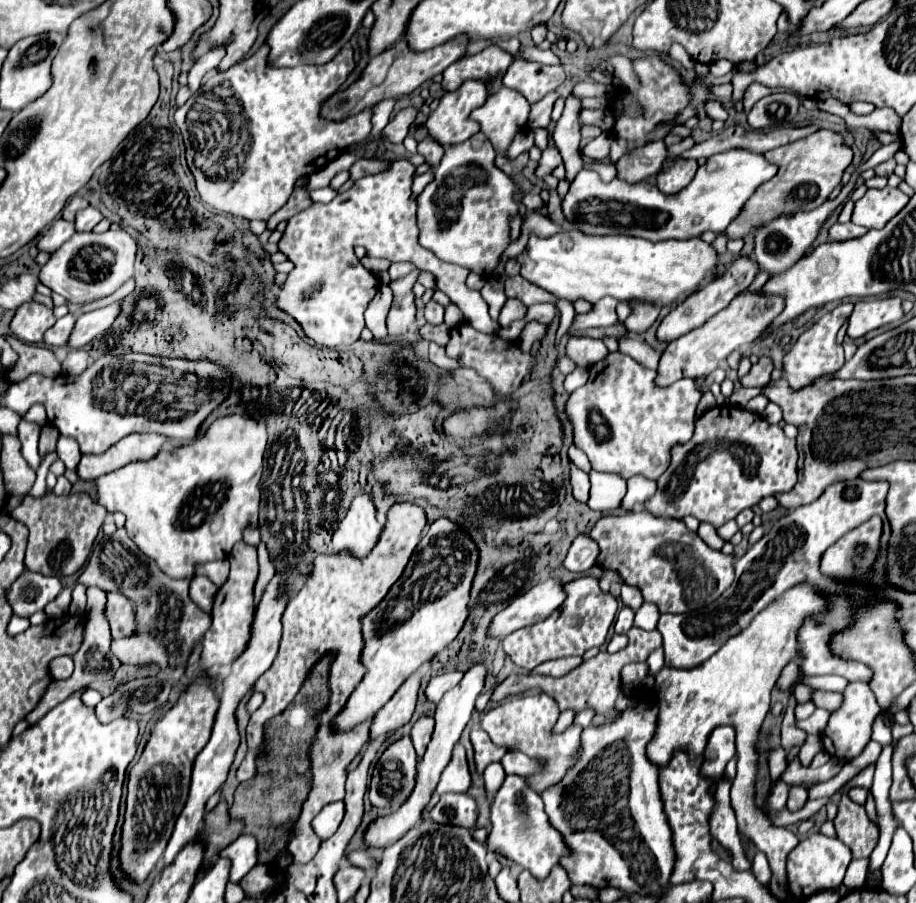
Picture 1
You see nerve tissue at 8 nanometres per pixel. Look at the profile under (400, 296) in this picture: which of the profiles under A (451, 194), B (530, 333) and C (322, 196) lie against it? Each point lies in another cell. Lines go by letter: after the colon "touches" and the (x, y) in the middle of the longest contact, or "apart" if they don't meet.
A: apart
B: apart
C: apart

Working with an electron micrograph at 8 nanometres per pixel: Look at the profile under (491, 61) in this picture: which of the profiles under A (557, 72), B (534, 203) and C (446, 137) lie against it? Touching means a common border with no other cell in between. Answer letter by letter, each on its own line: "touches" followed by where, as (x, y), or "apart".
A: touches (507, 68)
B: apart
C: touches (463, 83)

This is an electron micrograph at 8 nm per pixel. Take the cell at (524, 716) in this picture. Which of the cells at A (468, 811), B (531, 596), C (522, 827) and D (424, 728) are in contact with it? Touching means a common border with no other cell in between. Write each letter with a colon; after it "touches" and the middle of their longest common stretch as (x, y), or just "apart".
A: apart
B: apart
C: touches (529, 787)
D: apart

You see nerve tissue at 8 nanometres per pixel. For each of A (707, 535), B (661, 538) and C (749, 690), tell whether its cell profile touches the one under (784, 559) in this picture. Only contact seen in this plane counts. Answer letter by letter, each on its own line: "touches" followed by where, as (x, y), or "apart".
A: apart
B: touches (708, 604)
C: touches (744, 628)

